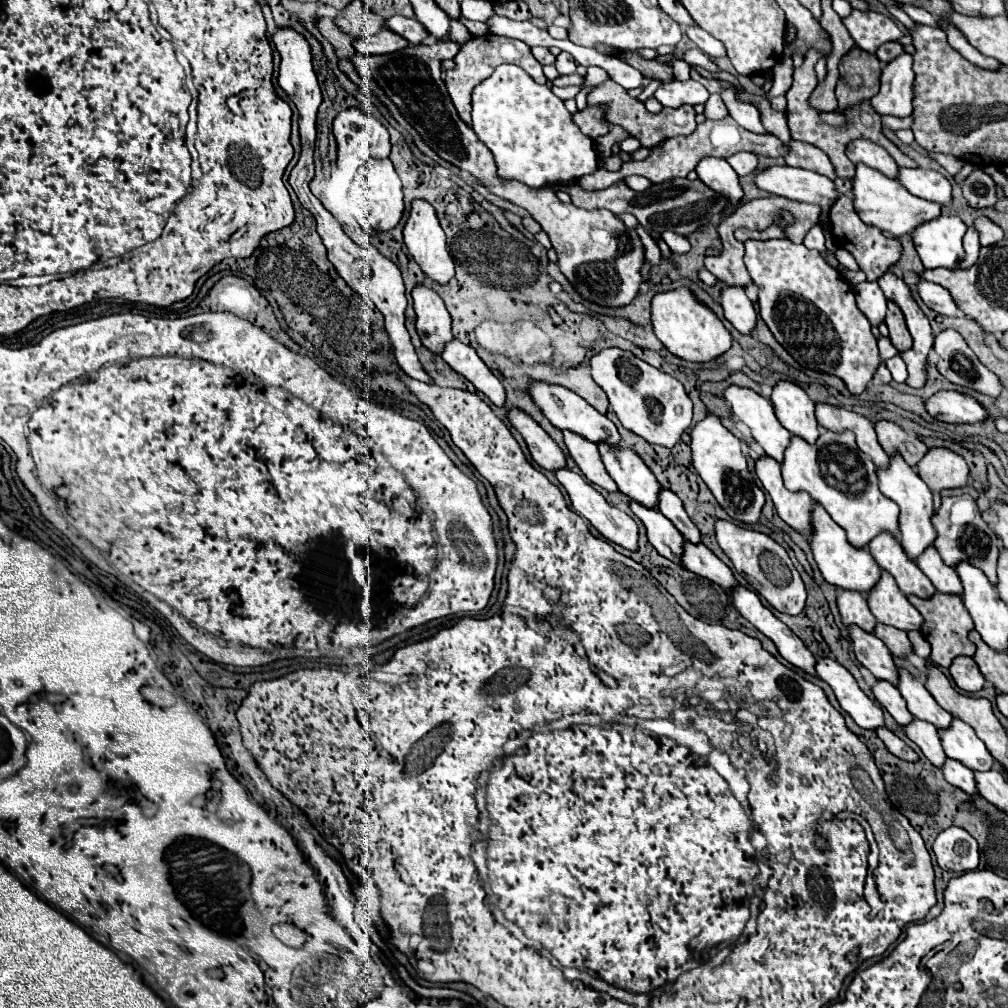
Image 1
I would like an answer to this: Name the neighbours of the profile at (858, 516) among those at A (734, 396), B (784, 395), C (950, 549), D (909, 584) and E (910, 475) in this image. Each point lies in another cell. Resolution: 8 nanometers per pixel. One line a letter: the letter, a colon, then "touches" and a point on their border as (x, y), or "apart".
A: touches (785, 450)
B: touches (807, 442)
C: apart
D: touches (882, 534)
E: touches (891, 501)

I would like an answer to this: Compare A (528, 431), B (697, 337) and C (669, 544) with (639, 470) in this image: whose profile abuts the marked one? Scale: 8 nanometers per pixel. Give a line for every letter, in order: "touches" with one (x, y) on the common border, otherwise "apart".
A: apart
B: apart
C: touches (643, 506)

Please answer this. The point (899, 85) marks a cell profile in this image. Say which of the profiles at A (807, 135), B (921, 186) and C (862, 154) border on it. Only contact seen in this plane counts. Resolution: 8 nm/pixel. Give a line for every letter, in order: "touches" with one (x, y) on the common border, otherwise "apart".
A: touches (874, 108)
B: apart
C: apart

